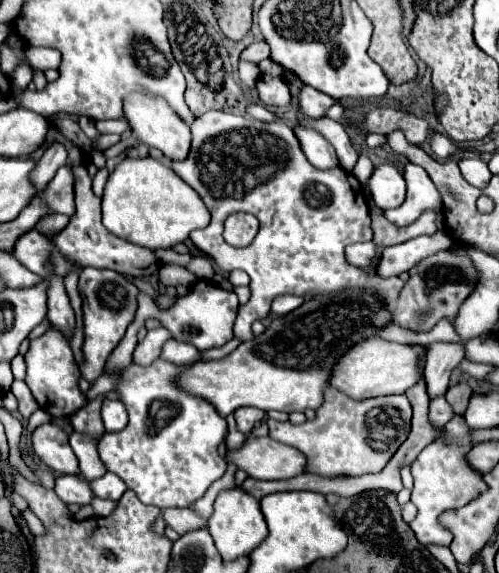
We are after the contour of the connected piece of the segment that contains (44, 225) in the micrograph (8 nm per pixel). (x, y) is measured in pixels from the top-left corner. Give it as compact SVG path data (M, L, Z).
M49 215L49 217L45 217L43 221L39 221L37 223L37 229L41 231L41 233L49 233L49 231L53 231L53 229L57 229L57 231L61 231L65 225L69 223L69 217L67 215Z

